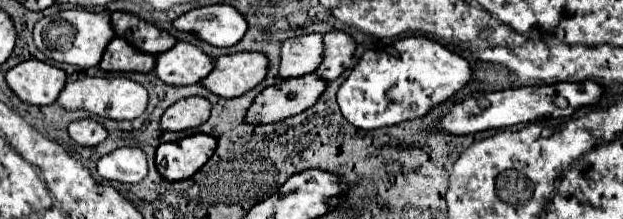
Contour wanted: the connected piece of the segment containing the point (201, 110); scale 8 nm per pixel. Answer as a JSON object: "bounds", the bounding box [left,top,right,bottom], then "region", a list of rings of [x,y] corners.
{"bounds":[162,96,210,130],"region":[[[202,96],[182,98],[180,102],[172,104],[164,116],[162,116],[162,128],[164,130],[188,130],[194,126],[200,126],[210,116],[210,102]]]}

